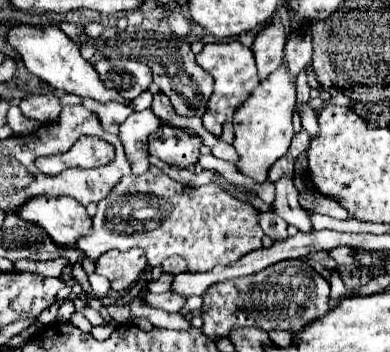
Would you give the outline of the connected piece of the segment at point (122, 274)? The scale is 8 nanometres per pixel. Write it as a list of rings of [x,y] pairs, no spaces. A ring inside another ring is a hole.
[[[130,249],[130,251],[106,251],[102,257],[98,257],[96,273],[104,275],[110,281],[112,291],[124,293],[130,289],[132,283],[140,279],[146,267],[146,257],[142,249]]]

